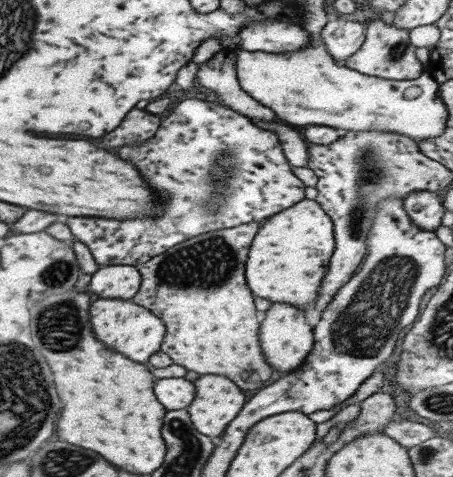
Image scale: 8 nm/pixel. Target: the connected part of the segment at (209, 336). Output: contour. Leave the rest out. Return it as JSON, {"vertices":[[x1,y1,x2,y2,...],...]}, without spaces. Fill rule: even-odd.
{"vertices":[[239,224,237,228,206,232,151,257,147,262,135,266,140,275,140,287,130,298,133,304,139,304,163,321,165,332,160,351,171,358,173,364,181,364,185,370,199,375,225,376,241,390,261,388,271,378,271,368,265,364,259,346,254,296,243,280,247,248,257,228,259,224]]}

